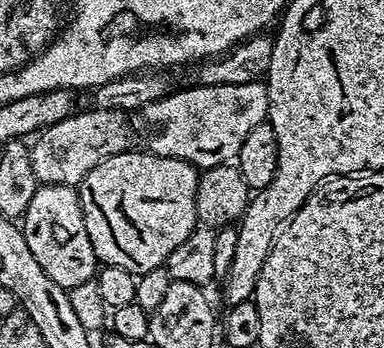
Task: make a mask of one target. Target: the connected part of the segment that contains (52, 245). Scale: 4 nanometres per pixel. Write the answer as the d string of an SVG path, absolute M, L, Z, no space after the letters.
M38 185L35 196L31 196L31 204L27 204L27 212L20 227L27 240L27 248L31 248L31 256L35 256L39 268L43 268L43 272L47 272L47 276L66 292L95 278L99 263L95 248L91 248L91 236L87 236L81 195L74 187Z

